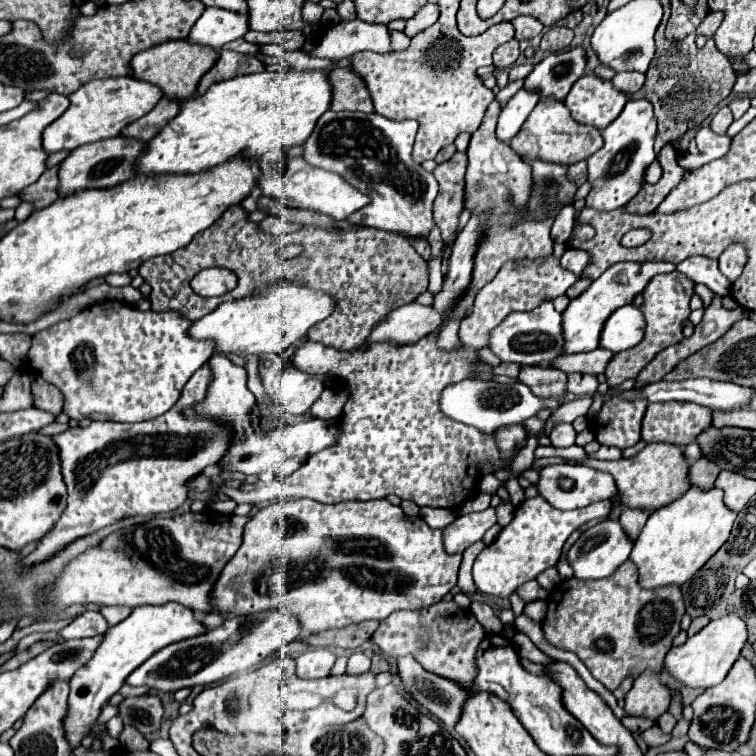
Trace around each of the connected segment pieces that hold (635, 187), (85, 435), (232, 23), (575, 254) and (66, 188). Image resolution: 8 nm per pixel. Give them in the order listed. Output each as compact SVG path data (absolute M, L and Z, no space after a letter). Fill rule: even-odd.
M645 99L627 101L621 115L601 131L603 147L587 159L587 183L591 191L587 195L587 207L597 211L613 211L623 207L629 199L637 195L645 183L645 171L655 161L653 141L657 133L657 123L653 117L653 105Z
M203 365L183 387L175 409L169 409L163 417L139 423L93 421L89 427L73 427L55 435L63 479L69 489L67 509L39 547L25 557L25 563L45 561L73 539L117 523L123 517L167 513L183 505L189 483L207 465L217 463L231 443L231 429L215 425L207 417L183 417L183 409L203 399L209 381L209 365Z
M207 7L185 39L193 45L221 49L225 43L243 37L247 31L247 17L217 7Z
M571 249L561 259L561 267L565 267L571 273L575 273L577 277L581 277L585 267L589 265L589 261L591 261L591 255L585 249Z
M113 137L97 141L95 145L83 145L81 149L73 149L59 165L59 197L67 197L85 189L109 189L125 183L135 175L135 159L143 151L143 143L127 137Z

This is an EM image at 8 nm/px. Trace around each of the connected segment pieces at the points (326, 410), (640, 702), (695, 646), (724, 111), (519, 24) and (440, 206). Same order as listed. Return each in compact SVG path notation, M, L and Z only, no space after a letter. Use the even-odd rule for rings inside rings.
M325 387L321 397L315 401L315 407L311 407L311 415L319 417L319 419L335 419L343 413L343 405L345 399L348 399L349 393L346 389L331 389Z
M643 673L633 681L631 691L625 695L625 713L659 721L669 707L669 689L657 679L655 673Z
M725 615L715 621L711 621L707 627L703 627L697 635L689 637L683 645L671 647L665 657L663 671L669 673L673 679L677 679L683 687L713 687L725 679L731 665L739 657L739 651L747 639L745 621L741 621L737 615Z
M721 107L719 113L711 119L711 129L717 133L717 135L725 135L727 133L727 127L733 123L733 115L731 115L731 109L729 107Z
M517 17L513 21L513 27L515 28L515 39L518 41L531 39L543 29L543 25L533 17Z
M455 153L449 161L445 161L443 165L437 165L437 169L433 171L433 175L439 183L439 193L437 193L435 205L433 205L433 219L435 219L437 227L441 229L443 241L447 245L447 251L443 257L443 273L447 271L447 257L449 257L449 249L455 241L459 213L463 211L465 169L467 169L467 155Z

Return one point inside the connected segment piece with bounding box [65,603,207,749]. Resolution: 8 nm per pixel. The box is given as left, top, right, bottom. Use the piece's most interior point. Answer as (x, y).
(149, 628)

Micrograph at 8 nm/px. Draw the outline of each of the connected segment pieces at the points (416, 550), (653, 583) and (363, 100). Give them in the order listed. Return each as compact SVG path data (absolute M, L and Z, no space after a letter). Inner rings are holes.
M289 499L289 501L279 501L273 505L263 507L259 513L251 517L251 521L245 525L245 535L243 535L243 545L227 561L227 567L223 567L223 573L219 575L219 581L215 583L215 589L211 591L211 613L229 617L229 615L245 615L245 613L259 613L259 611L271 611L271 609L281 609L283 605L283 595L285 595L285 611L297 617L297 621L303 625L305 633L321 633L327 629L337 629L353 623L361 623L367 619L377 619L383 621L387 619L393 611L399 609L423 609L429 607L437 601L441 601L443 595L451 591L451 587L457 585L457 571L461 565L461 555L449 555L443 549L443 539L441 539L441 529L431 529L421 517L409 517L403 513L401 507L391 505L387 499L371 499L371 501L343 501L343 503L319 503L311 499Z
M689 487L685 495L651 513L641 535L633 543L629 559L637 565L639 585L643 589L653 589L683 585L689 581L727 541L733 521L735 513L725 507L721 489L713 487L709 491L701 491L697 487Z
M333 69L329 73L329 83L333 91L331 109L335 111L349 109L365 113L373 111L373 103L365 83L355 73L351 73L351 69Z

